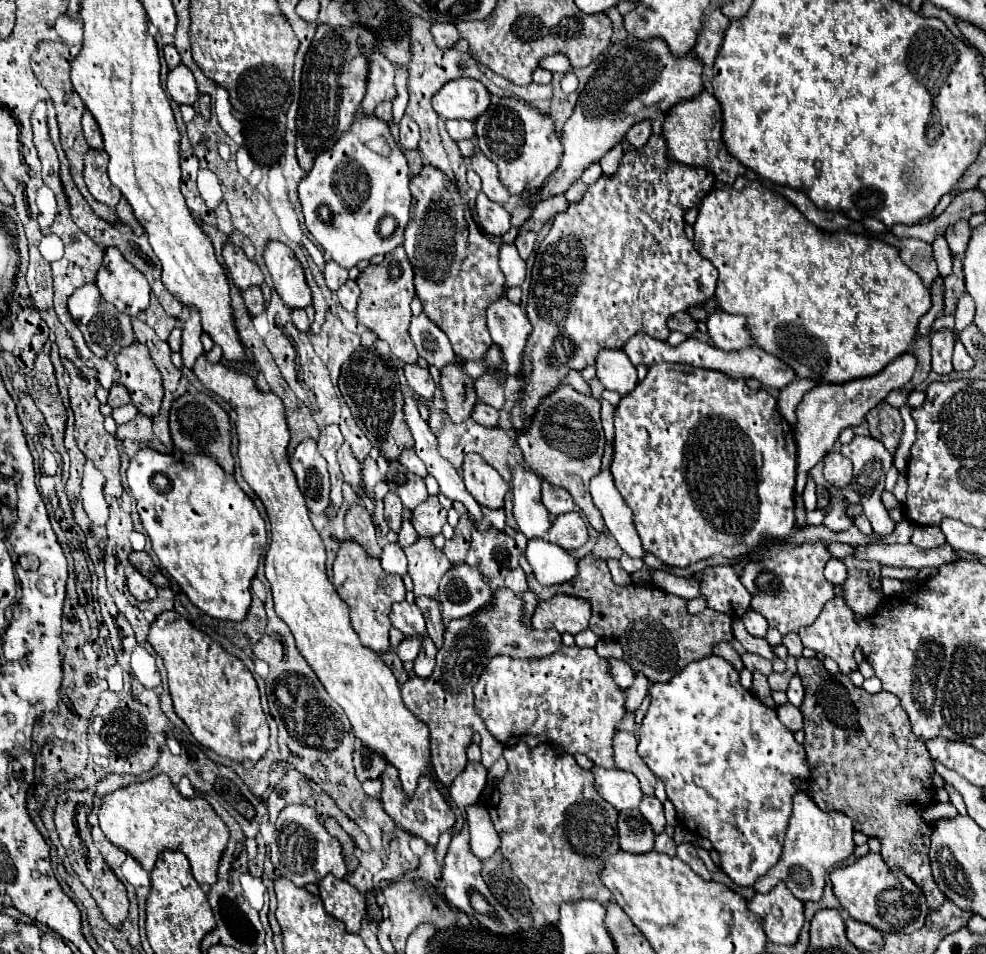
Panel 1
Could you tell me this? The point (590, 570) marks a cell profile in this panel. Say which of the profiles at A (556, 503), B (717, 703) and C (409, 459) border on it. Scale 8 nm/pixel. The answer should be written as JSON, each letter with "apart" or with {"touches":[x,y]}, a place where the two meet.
{"A":"apart","B":{"touches":[682,669]},"C":"apart"}

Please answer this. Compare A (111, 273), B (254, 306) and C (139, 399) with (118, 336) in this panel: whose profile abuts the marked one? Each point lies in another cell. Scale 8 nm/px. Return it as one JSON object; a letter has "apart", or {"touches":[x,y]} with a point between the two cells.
{"A":{"touches":[109,302]},"B":"apart","C":{"touches":[126,347]}}

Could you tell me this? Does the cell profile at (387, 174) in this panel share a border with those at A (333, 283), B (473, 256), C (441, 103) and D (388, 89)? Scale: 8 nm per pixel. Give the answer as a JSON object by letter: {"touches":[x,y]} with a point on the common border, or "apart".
{"A":{"touches":[337,263]},"B":{"touches":[409,209]},"C":"apart","D":{"touches":[367,115]}}

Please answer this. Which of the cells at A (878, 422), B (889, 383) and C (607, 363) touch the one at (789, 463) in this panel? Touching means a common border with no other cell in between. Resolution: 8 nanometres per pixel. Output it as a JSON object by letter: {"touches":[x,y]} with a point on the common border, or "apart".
{"A":"apart","B":{"touches":[796,459]},"C":{"touches":[631,390]}}

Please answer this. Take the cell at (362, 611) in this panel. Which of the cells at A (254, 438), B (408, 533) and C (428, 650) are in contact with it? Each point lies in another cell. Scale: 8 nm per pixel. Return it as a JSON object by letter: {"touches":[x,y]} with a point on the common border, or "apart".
{"A":{"touches":[351,622]},"B":"apart","C":"apart"}

